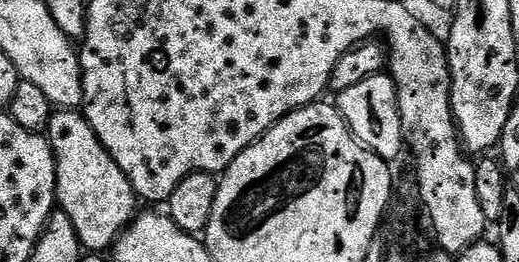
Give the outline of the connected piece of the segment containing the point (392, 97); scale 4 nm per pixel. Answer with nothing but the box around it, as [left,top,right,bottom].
[336,71,404,163]

